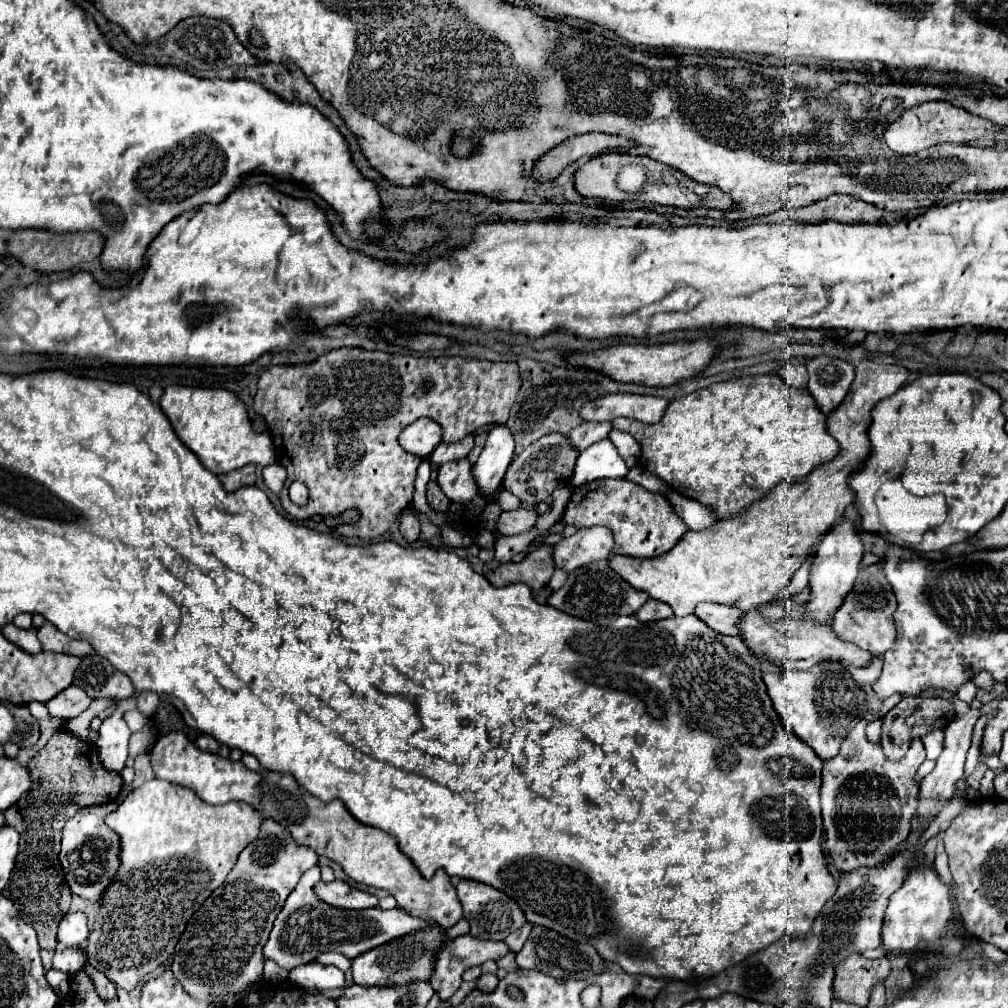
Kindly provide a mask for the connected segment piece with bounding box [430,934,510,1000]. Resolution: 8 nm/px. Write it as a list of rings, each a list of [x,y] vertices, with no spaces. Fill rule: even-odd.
[[[470,934],[446,938],[434,960],[430,978],[434,992],[440,994],[442,1000],[448,1000],[458,990],[464,970],[470,966],[480,966],[486,960],[496,960],[508,952],[510,950],[504,942],[480,940]]]

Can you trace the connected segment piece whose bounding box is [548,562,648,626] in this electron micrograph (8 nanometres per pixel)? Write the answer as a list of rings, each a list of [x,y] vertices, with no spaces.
[[[592,562],[588,566],[582,566],[578,570],[574,570],[568,578],[568,582],[556,590],[550,598],[548,604],[582,620],[594,622],[594,624],[612,624],[618,616],[624,614],[636,614],[636,610],[640,610],[640,606],[648,600],[646,592],[638,592],[636,588],[632,588],[628,582],[624,582],[610,566],[608,562]]]

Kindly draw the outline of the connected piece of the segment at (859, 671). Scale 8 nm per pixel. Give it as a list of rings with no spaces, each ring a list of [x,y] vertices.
[[[874,658],[868,666],[858,668],[858,666],[850,666],[848,672],[852,674],[852,678],[862,686],[862,684],[872,684],[876,682],[876,678],[880,676],[880,666],[882,666],[882,658]]]

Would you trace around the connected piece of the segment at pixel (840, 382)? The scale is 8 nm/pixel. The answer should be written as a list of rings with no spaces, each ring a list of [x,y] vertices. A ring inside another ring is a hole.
[[[816,356],[808,364],[808,390],[814,396],[818,408],[824,414],[830,414],[848,394],[848,388],[854,380],[854,366],[842,358],[834,356]]]

